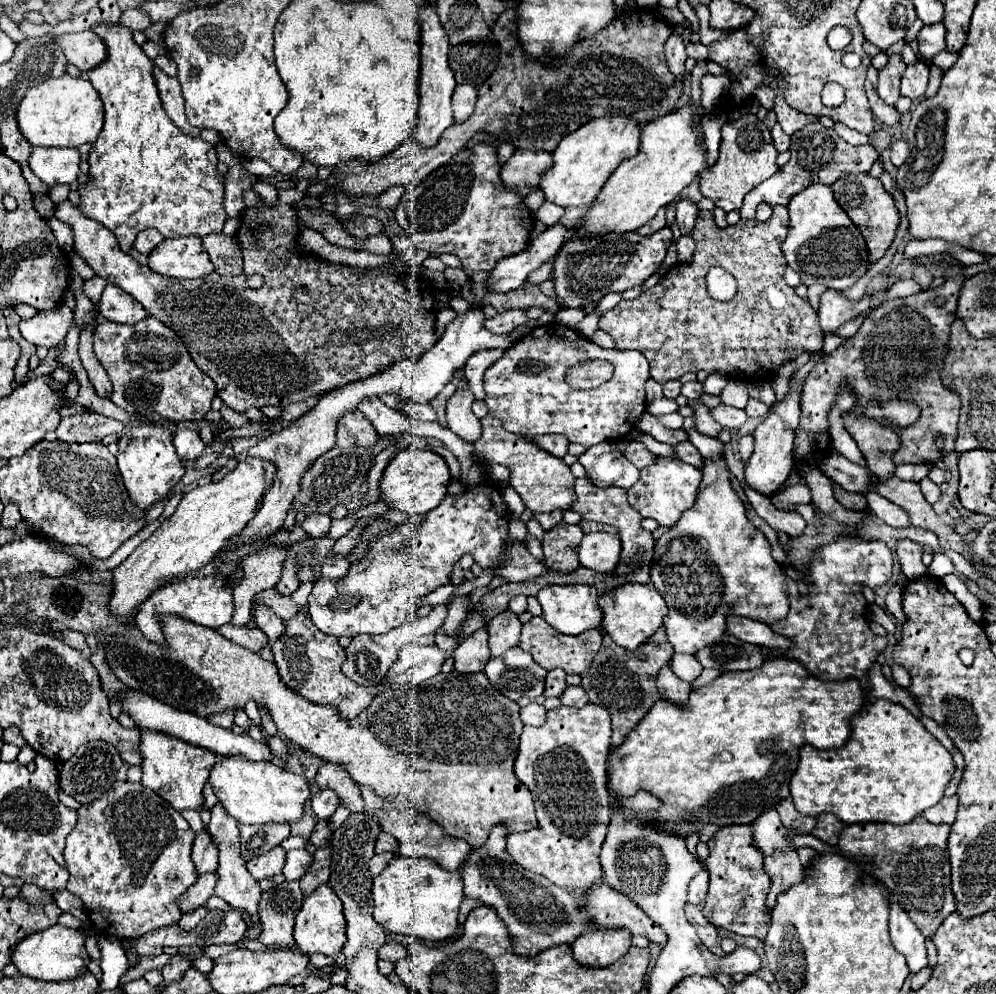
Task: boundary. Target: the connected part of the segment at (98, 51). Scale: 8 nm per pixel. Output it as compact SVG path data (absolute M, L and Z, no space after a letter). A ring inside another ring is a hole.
M90 30L76 32L76 34L52 36L52 42L56 46L60 46L66 60L70 64L78 66L78 70L82 70L82 72L94 68L96 64L100 64L106 58L104 42Z

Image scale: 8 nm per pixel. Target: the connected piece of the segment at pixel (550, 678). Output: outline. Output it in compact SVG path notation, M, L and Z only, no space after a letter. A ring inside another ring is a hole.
M556 668L556 670L550 670L548 676L546 676L546 690L544 690L544 696L560 696L566 688L566 672L562 668Z

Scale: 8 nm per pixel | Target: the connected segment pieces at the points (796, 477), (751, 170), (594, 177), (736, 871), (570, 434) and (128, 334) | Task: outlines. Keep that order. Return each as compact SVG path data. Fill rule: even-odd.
M952 268L952 270L948 270L946 272L946 282L942 284L942 286L938 286L938 288L934 288L934 290L928 290L928 292L920 292L920 294L914 294L914 296L908 296L908 298L894 298L894 300L888 300L888 302L884 302L884 304L880 304L876 310L874 310L874 314L870 314L866 320L864 320L864 324L860 326L860 330L856 332L856 336L852 336L852 338L848 338L848 340L844 340L844 344L842 346L838 346L834 352L830 352L830 354L826 354L812 370L810 370L810 374L806 376L806 380L804 380L804 388L802 388L802 414L800 414L800 428L796 430L796 440L794 440L794 460L796 460L796 466L794 466L794 470L792 470L792 474L788 476L788 480L786 480L786 484L782 486L782 490L784 488L788 488L788 486L794 486L794 484L798 484L800 480L802 480L802 468L804 466L816 466L816 468L820 468L820 460L824 460L824 456L828 456L828 452L830 452L830 424L828 424L828 416L830 416L830 410L834 408L834 402L836 402L836 398L838 398L838 392L840 392L840 388L842 386L846 386L854 396L856 396L856 402L854 402L854 406L850 408L850 412L844 412L844 416L846 414L852 414L852 416L856 416L856 418L860 418L860 420L868 420L868 416L864 414L864 410L866 410L866 406L870 404L870 402L888 402L888 400L894 400L894 398L898 398L898 400L906 400L906 402L912 402L912 404L916 404L918 408L920 408L920 418L912 424L912 426L908 426L908 428L898 428L898 426L894 426L894 422L892 420L878 420L880 424L886 424L886 426L890 426L898 436L900 436L900 448L892 454L892 460L896 460L896 466L900 466L900 464L924 464L924 462L938 462L938 460L944 460L950 452L954 452L954 442L956 442L956 426L958 426L958 412L960 412L960 398L958 398L958 392L956 390L952 390L952 388L946 388L944 384L942 384L942 378L940 378L940 372L942 372L942 368L944 368L944 356L948 354L948 336L950 336L950 326L952 326L952 322L956 320L956 306L958 306L958 292L960 292L960 286L962 286L962 268ZM936 298L944 298L944 306L936 306L934 304L934 300ZM936 434L944 434L946 436L946 446L944 446L944 450L938 450L936 446L934 446L934 438L936 438Z
M744 114L734 122L726 122L722 126L722 142L720 142L720 156L714 166L708 166L700 172L700 190L706 198L714 200L724 212L738 210L742 206L744 196L770 178L776 170L776 148L772 144L770 130L758 120L756 114Z
M612 116L594 118L580 126L576 132L564 136L558 148L552 152L554 164L540 176L540 188L552 204L566 206L592 206L598 192L610 178L610 174L622 164L622 160L634 156L640 146L640 124L632 118Z
M722 826L710 840L708 840L708 858L706 858L706 870L710 872L710 888L706 894L704 904L704 916L710 924L726 928L730 932L742 934L742 936L756 936L760 940L766 938L766 932L770 926L770 916L766 910L768 892L770 892L770 876L762 868L762 852L752 842L752 832L748 826Z
M554 322L538 326L516 340L512 348L486 370L484 390L488 414L496 416L508 432L526 438L560 434L568 438L568 442L590 448L604 440L620 440L630 434L646 410L644 386L648 378L648 360L640 352L600 348L592 340L582 338L576 330ZM594 358L610 360L614 364L614 376L594 390L574 390L566 382L566 372L572 366Z
M148 316L136 326L102 320L94 330L94 354L112 382L110 400L130 414L160 414L186 422L202 420L216 396L216 384L190 358L184 342L168 326Z

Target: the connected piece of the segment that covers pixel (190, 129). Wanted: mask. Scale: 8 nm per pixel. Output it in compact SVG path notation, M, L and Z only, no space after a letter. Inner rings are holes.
M156 68L156 86L160 90L162 106L168 114L168 118L188 136L200 136L200 128L188 124L188 118L184 114L184 98L180 90L180 82L176 78L166 76L162 70Z

